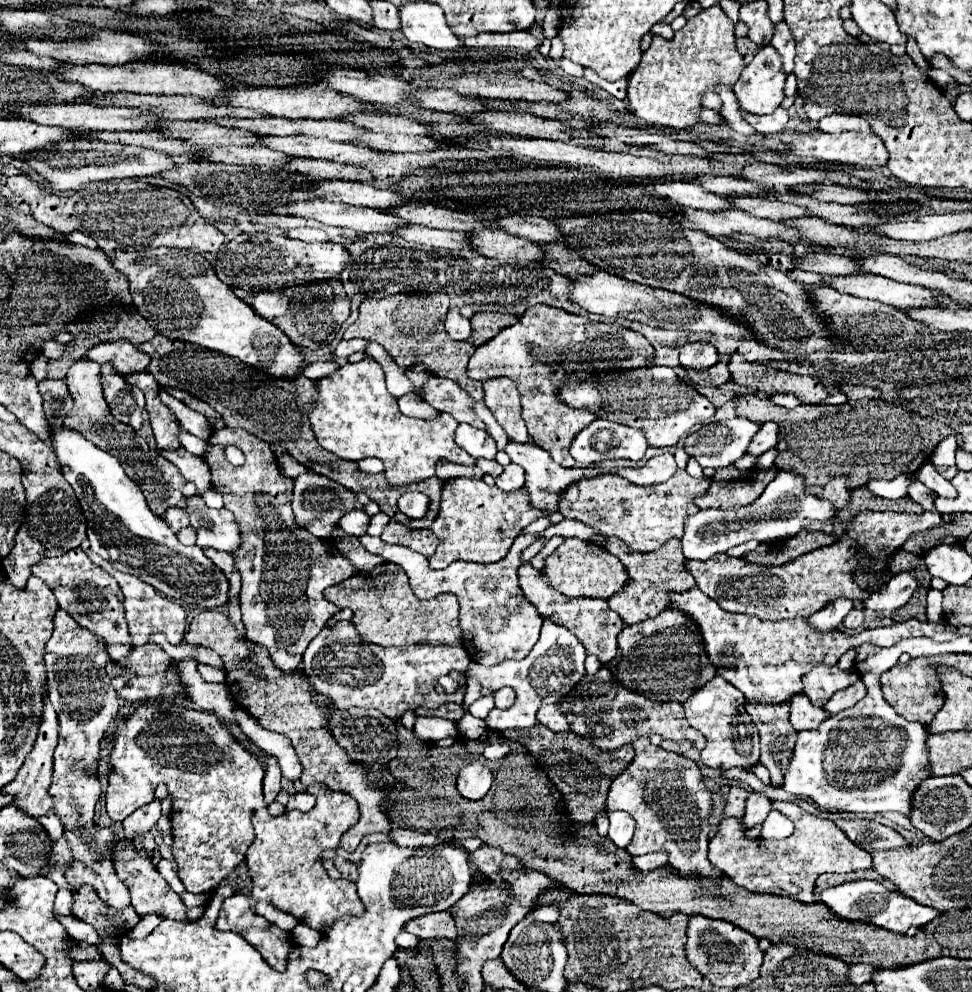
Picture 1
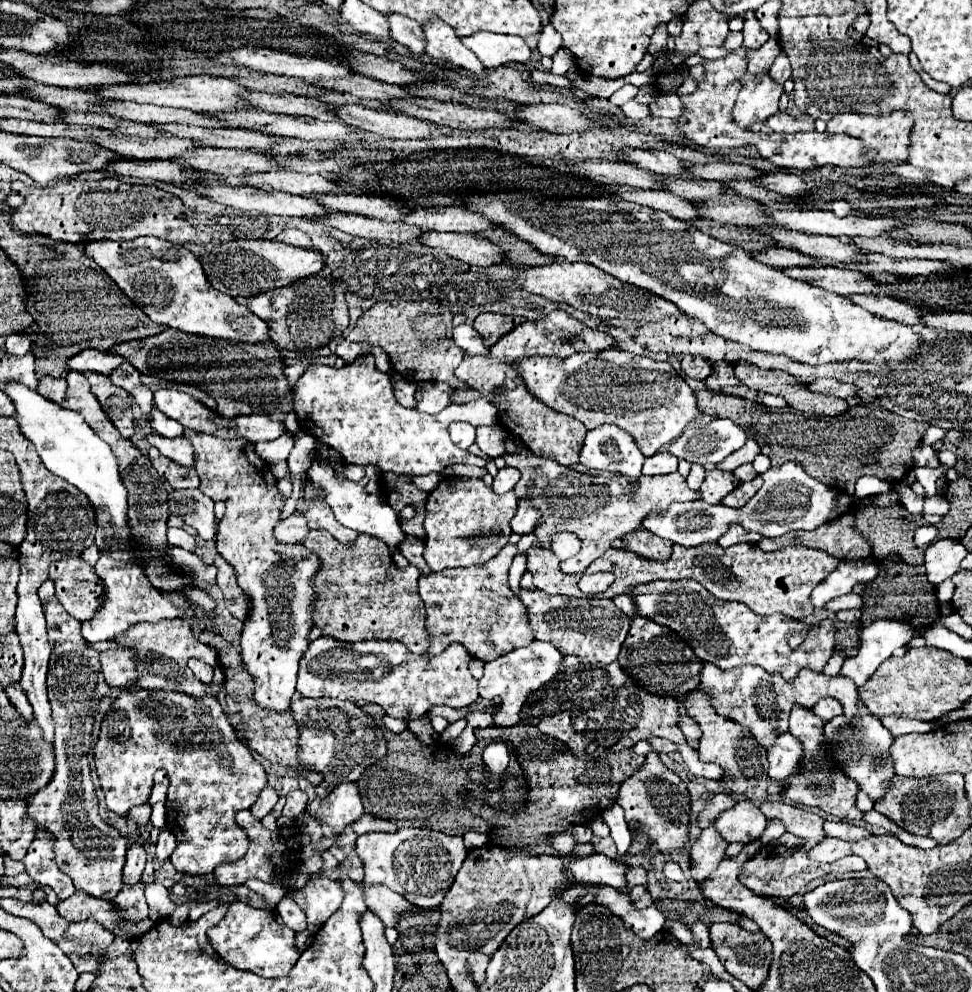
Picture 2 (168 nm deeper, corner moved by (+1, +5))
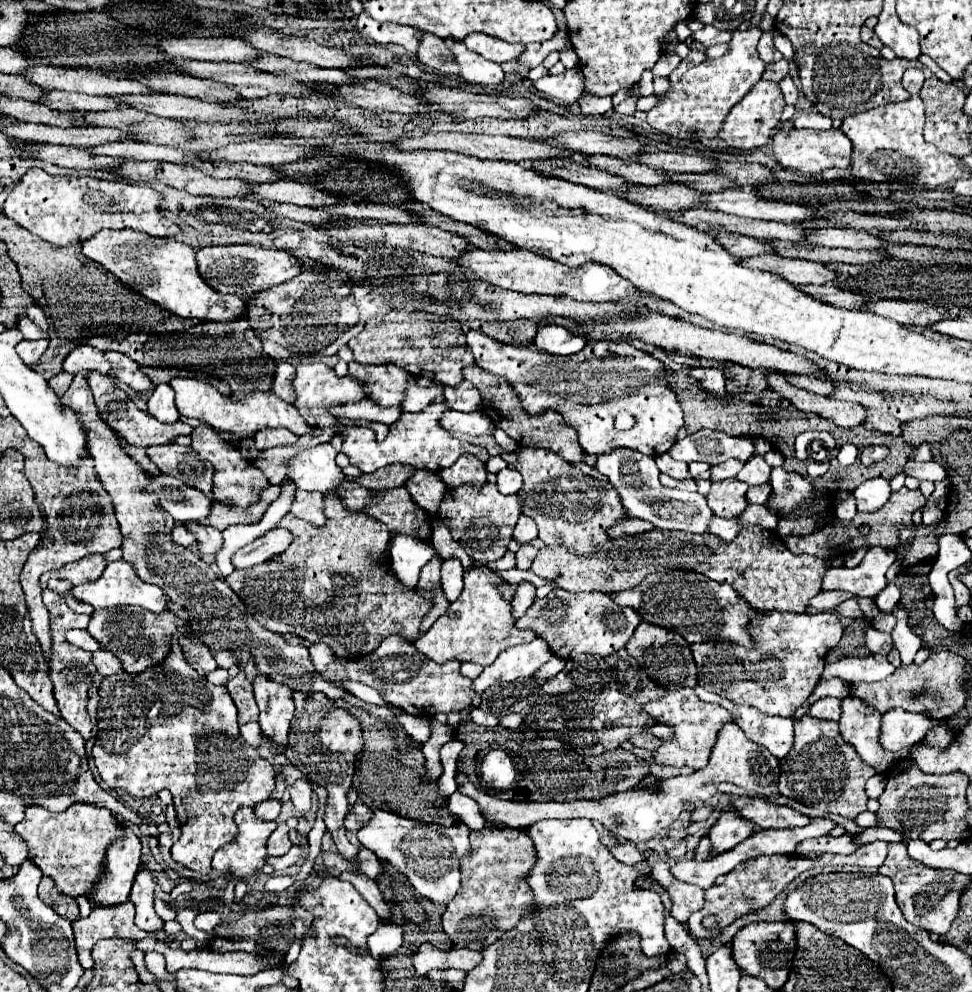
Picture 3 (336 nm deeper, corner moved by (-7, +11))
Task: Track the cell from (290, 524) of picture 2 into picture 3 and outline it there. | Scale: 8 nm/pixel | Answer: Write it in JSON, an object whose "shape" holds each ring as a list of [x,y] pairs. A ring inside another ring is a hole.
{"shape":[[[275,527],[275,529],[267,531],[263,537],[255,539],[253,543],[241,547],[231,557],[231,563],[235,565],[235,569],[249,569],[253,565],[265,563],[265,561],[269,561],[269,557],[275,557],[277,553],[281,553],[281,549],[287,549],[289,541],[291,541],[289,531]]]}

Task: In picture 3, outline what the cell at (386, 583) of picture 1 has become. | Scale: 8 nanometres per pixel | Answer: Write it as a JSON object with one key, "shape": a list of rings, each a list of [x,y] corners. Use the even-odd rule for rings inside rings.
{"shape":[[[325,493],[325,525],[317,527],[311,523],[301,523],[301,519],[287,513],[279,527],[289,529],[293,535],[293,543],[289,549],[285,549],[281,555],[255,565],[253,569],[235,569],[225,581],[229,587],[239,595],[239,599],[245,603],[245,607],[251,611],[251,615],[269,631],[275,633],[291,633],[305,641],[313,643],[325,643],[333,649],[335,657],[341,659],[357,659],[363,655],[373,653],[381,639],[389,635],[401,635],[401,637],[415,637],[419,633],[421,619],[429,613],[431,605],[421,599],[415,591],[403,593],[401,585],[397,585],[389,561],[375,561],[373,555],[381,555],[381,549],[385,549],[389,541],[389,533],[385,533],[385,525],[379,521],[373,521],[369,517],[361,517],[357,513],[351,513],[343,507],[337,495]]]}

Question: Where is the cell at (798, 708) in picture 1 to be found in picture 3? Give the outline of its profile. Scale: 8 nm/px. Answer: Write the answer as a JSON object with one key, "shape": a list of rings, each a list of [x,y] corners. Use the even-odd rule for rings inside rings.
{"shape":[[[809,715],[795,721],[795,745],[787,755],[787,761],[779,761],[779,769],[781,795],[817,807],[821,813],[835,813],[849,819],[855,819],[867,809],[869,797],[865,793],[865,783],[877,773],[853,753],[851,745],[841,741],[835,721],[817,721]]]}

